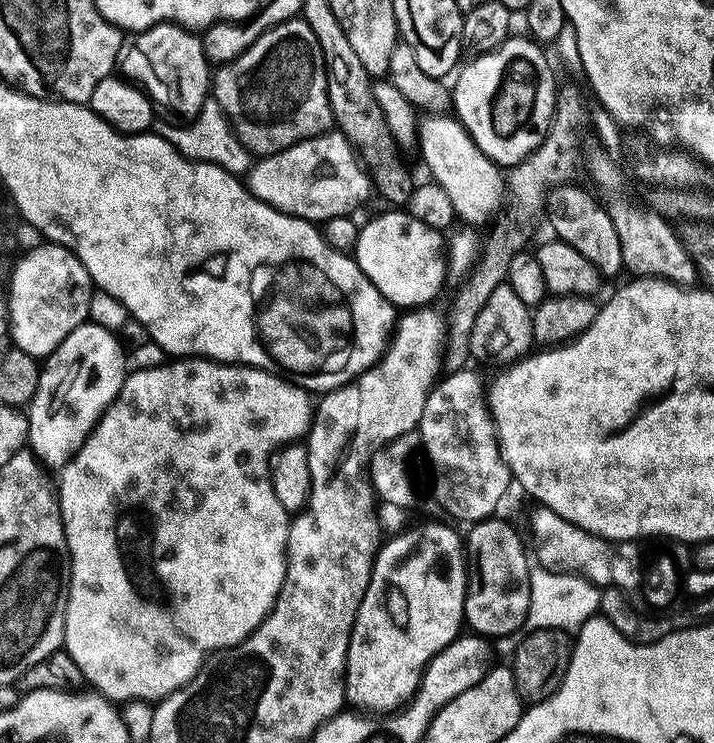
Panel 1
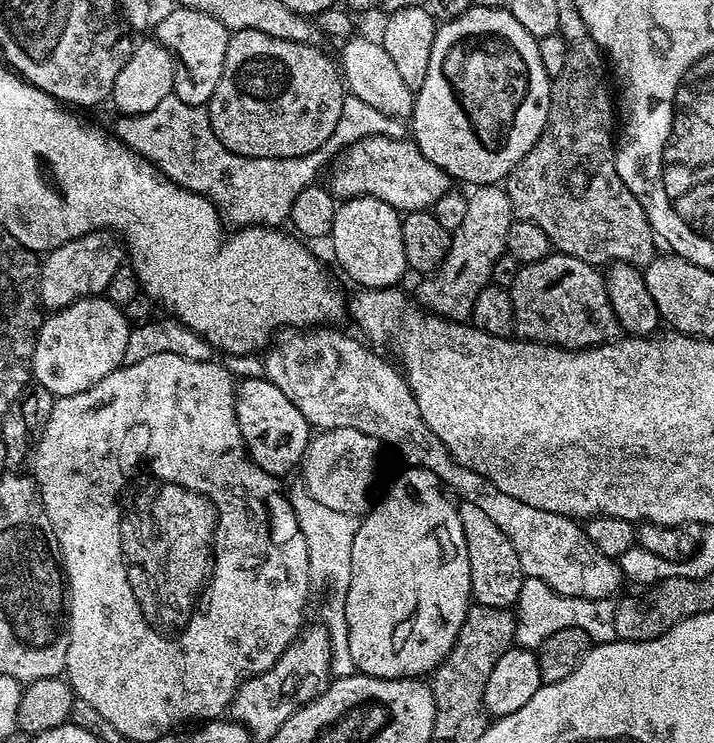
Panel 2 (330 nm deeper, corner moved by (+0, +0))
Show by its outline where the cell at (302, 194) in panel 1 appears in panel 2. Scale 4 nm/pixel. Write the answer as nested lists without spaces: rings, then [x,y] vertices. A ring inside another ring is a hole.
[[[367,136],[354,142],[331,161],[327,176],[327,191],[341,201],[352,200],[355,196],[369,196],[404,214],[431,209],[438,198],[450,190],[450,177],[434,166],[434,162],[422,154],[415,142],[395,136]]]

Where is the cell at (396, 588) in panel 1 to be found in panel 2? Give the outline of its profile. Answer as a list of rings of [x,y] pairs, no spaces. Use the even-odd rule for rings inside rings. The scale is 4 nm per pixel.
[[[408,466],[403,470],[405,472],[389,486],[388,493],[381,498],[380,505],[377,508],[375,505],[359,521],[354,534],[354,546],[352,547],[350,590],[346,594],[346,626],[348,627],[348,641],[350,642],[350,658],[354,658],[357,673],[382,678],[383,680],[420,678],[435,670],[448,657],[450,650],[456,644],[458,630],[462,630],[462,622],[466,618],[470,605],[473,603],[472,583],[470,582],[470,558],[466,554],[466,538],[462,534],[462,522],[460,521],[457,505],[455,503],[451,504],[453,501],[446,495],[438,477],[430,470],[415,466]]]

